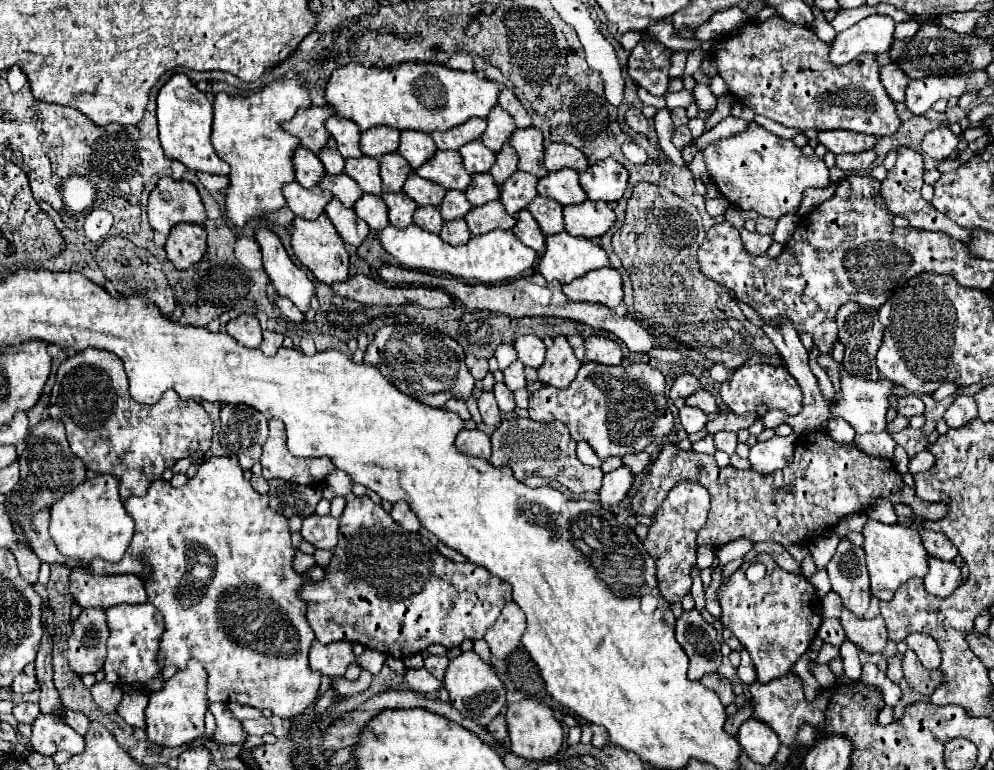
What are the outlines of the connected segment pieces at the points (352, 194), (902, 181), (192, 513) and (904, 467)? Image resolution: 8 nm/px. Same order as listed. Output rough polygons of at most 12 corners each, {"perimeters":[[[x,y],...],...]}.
{"perimeters":[[[346,173],[326,175],[320,181],[346,207],[362,197],[358,183]],[[898,147],[880,195],[912,227],[972,237],[920,195],[924,157]],[[236,457],[126,511],[118,563],[64,557],[16,515],[44,563],[134,573],[160,665],[208,699],[296,717],[314,633],[288,519]],[[896,447],[893,463],[899,473],[908,472],[909,457]]]}

